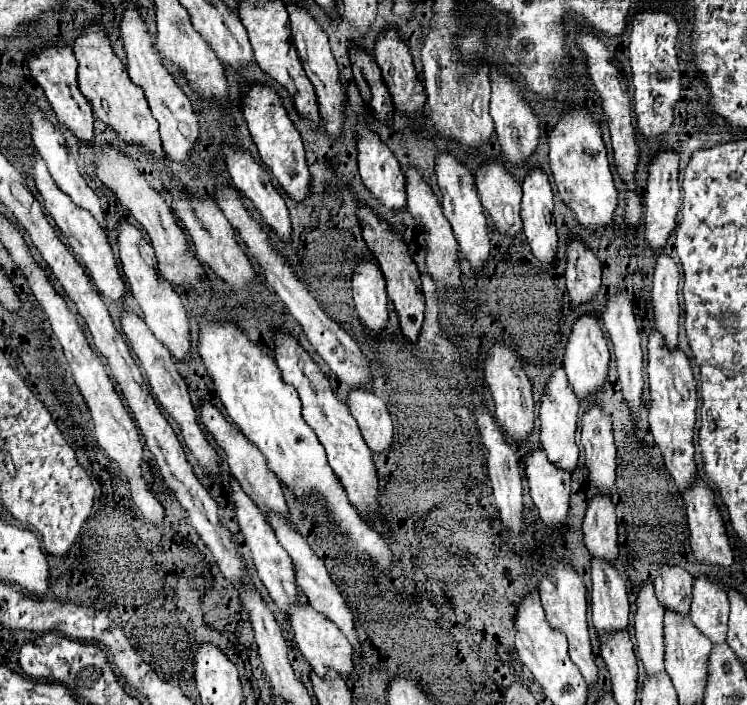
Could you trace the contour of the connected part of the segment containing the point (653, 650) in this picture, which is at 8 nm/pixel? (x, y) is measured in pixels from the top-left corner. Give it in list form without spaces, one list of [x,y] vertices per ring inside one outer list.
[[[644,582],[636,594],[634,636],[638,642],[638,656],[648,674],[664,670],[664,608],[654,594],[652,582]]]

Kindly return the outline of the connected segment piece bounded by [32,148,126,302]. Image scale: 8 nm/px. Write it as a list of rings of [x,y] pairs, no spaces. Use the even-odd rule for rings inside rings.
[[[32,148],[32,156],[34,156],[34,182],[36,182],[36,188],[44,200],[44,206],[48,210],[48,214],[54,218],[56,226],[62,230],[62,234],[68,238],[68,244],[70,248],[74,250],[74,256],[86,266],[86,270],[90,272],[96,288],[100,294],[112,298],[114,302],[120,302],[126,294],[126,284],[118,272],[118,264],[116,264],[116,258],[114,258],[114,252],[106,240],[106,234],[102,230],[102,226],[98,224],[98,220],[94,220],[94,216],[90,216],[90,212],[86,212],[84,208],[78,208],[70,196],[66,196],[62,190],[58,190],[56,182],[52,180],[48,168],[46,168],[46,162],[40,158],[40,154],[36,152],[36,148]]]

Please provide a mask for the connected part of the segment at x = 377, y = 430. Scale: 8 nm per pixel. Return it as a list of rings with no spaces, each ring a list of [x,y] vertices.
[[[354,388],[348,394],[348,410],[356,418],[362,438],[372,452],[384,452],[392,446],[392,420],[378,396],[366,388]]]

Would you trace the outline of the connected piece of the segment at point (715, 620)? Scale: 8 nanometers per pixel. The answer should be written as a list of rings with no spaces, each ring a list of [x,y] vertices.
[[[696,578],[692,586],[690,618],[710,642],[726,642],[728,612],[730,608],[724,586],[720,582],[710,582],[708,578]]]

